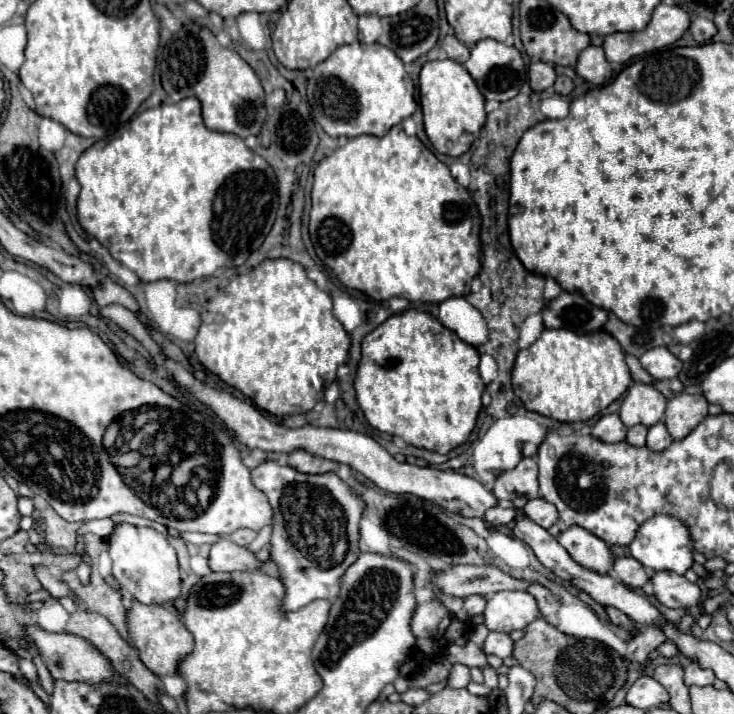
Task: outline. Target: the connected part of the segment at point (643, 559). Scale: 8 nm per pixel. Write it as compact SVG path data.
M653 516L651 520L643 522L629 544L629 554L639 560L647 570L653 572L675 572L685 574L693 566L693 542L689 536L689 530L683 522L679 522L673 516Z

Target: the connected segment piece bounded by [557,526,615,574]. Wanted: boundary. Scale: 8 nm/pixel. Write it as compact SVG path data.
M571 526L563 530L557 540L579 566L585 566L593 572L607 574L611 570L611 564L615 562L611 548L581 526Z

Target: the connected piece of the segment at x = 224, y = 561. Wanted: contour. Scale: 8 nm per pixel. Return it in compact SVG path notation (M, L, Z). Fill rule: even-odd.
M221 538L219 542L215 542L211 546L209 568L213 572L235 572L235 570L249 570L249 572L253 572L259 566L261 566L261 562L257 560L257 556L253 552L233 544L227 538Z

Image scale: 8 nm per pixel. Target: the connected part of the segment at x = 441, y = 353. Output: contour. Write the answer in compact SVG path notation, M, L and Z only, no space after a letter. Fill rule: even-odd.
M405 310L363 338L355 376L357 402L373 428L399 436L411 446L449 454L467 442L481 410L485 384L477 366L475 346L459 340L431 314Z

